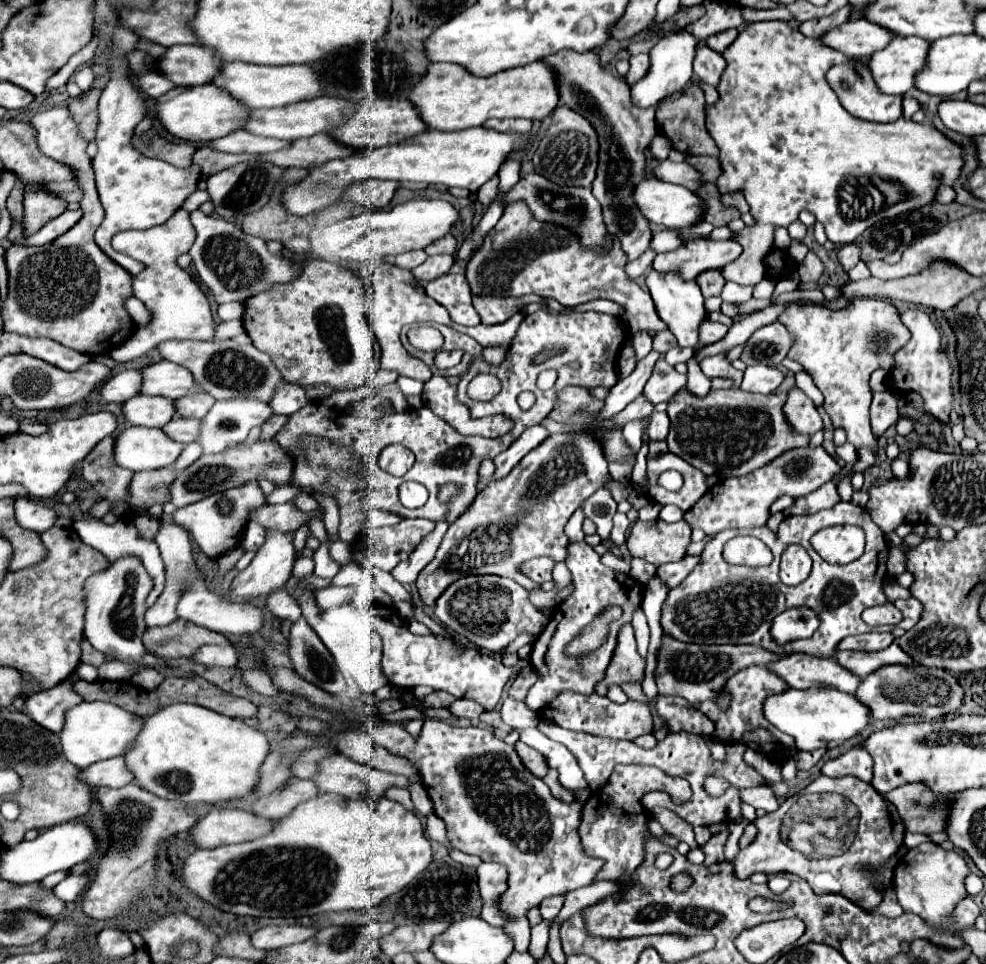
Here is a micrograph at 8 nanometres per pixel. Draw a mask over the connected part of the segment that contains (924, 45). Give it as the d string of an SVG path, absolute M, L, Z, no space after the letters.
M896 37L886 49L876 51L868 63L882 93L904 95L914 87L916 71L924 69L930 41L920 37Z

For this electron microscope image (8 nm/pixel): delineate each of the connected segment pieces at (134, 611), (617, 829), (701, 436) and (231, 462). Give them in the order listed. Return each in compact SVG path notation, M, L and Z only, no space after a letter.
M124 555L116 561L112 561L108 565L108 569L90 575L90 579L86 579L86 583L84 583L84 597L86 597L86 629L84 629L84 635L88 637L88 641L98 651L102 651L106 655L112 655L118 661L138 665L140 657L146 653L144 645L142 645L142 635L146 631L144 611L148 609L148 605L146 605L148 591L152 591L152 577L148 577L144 565L134 555Z
M616 765L616 771L612 771L608 783L588 797L588 801L582 807L580 839L587 855L600 857L605 861L596 880L617 881L622 875L634 873L644 861L644 843L648 839L656 839L670 847L678 845L678 841L672 835L656 837L648 831L648 811L644 811L640 799L648 791L660 789L668 791L676 799L676 803L684 803L690 797L690 787L684 779L664 775L664 771L652 765Z
M728 389L710 391L706 397L694 397L688 391L680 391L668 403L668 417L672 421L666 437L668 449L708 477L718 477L718 481L748 475L750 471L770 463L786 449L800 445L806 447L810 443L810 435L796 433L786 421L782 409L784 403L786 393L782 391L760 395L746 393L742 389Z
M254 441L254 443L242 443L230 449L224 449L216 455L202 455L196 463L180 471L170 487L172 503L176 507L184 507L190 503L196 503L204 497L210 497L212 493L222 493L232 487L240 487L248 481L260 481L268 479L276 485L288 485L292 481L292 457L286 451L280 451L276 443L272 441Z

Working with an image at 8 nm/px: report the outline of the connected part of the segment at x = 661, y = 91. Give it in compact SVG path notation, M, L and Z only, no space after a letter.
M680 29L668 37L662 37L650 49L650 61L652 63L650 63L648 75L644 79L640 79L636 85L632 85L632 101L640 107L652 107L660 99L680 91L692 77L692 59L694 59L694 51L696 51L698 43L700 43L700 39L694 37L692 33L688 33L686 29Z

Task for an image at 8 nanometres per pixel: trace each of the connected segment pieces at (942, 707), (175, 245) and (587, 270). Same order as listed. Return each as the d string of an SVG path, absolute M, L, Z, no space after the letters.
M888 665L876 669L868 675L858 691L856 697L868 703L872 711L872 719L900 719L900 717L924 717L928 721L940 719L948 713L954 713L964 703L964 689L960 687L954 673L944 669L930 669L930 667L908 667L908 665Z
M178 209L164 225L150 227L144 231L120 231L112 237L112 247L132 259L146 263L144 273L134 277L132 289L134 297L138 297L150 311L152 321L144 329L136 329L134 335L114 351L110 357L116 361L132 361L142 357L150 349L154 349L160 341L166 339L198 339L198 341L212 341L216 335L216 323L210 313L210 305L198 283L176 265L176 257L190 251L194 243L194 227L190 223L190 213L186 209Z
M508 203L494 227L494 233L490 231L484 237L482 247L478 247L468 261L466 279L470 293L482 297L522 297L538 293L562 303L564 307L576 307L594 299L610 299L624 305L624 323L628 331L666 329L656 315L648 291L638 287L624 273L626 261L628 259L620 249L620 243L616 243L608 255L584 251L584 247L580 247L580 239L576 239L572 231L564 231L564 227L556 227L554 223L540 223L538 219L532 219L526 203Z

